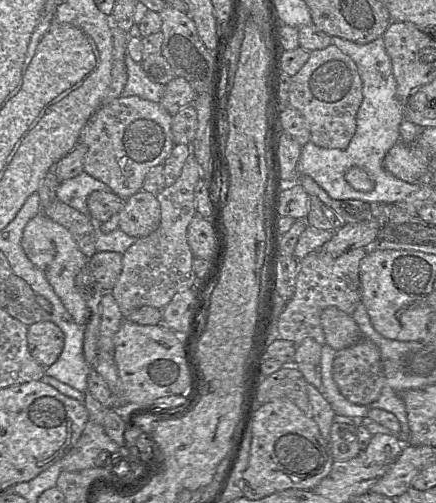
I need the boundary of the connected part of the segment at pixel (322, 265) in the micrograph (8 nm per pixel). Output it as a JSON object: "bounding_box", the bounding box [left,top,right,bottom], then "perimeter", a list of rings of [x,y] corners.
{"bounding_box":[278,247,366,346],"perimeter":[[[365,247],[350,250],[339,257],[317,249],[299,260],[294,295],[278,317],[278,338],[290,341],[296,346],[306,338],[312,338],[320,345],[325,345],[320,321],[321,312],[326,307],[333,306],[348,315],[353,314],[361,301],[359,266],[366,254]]]}

